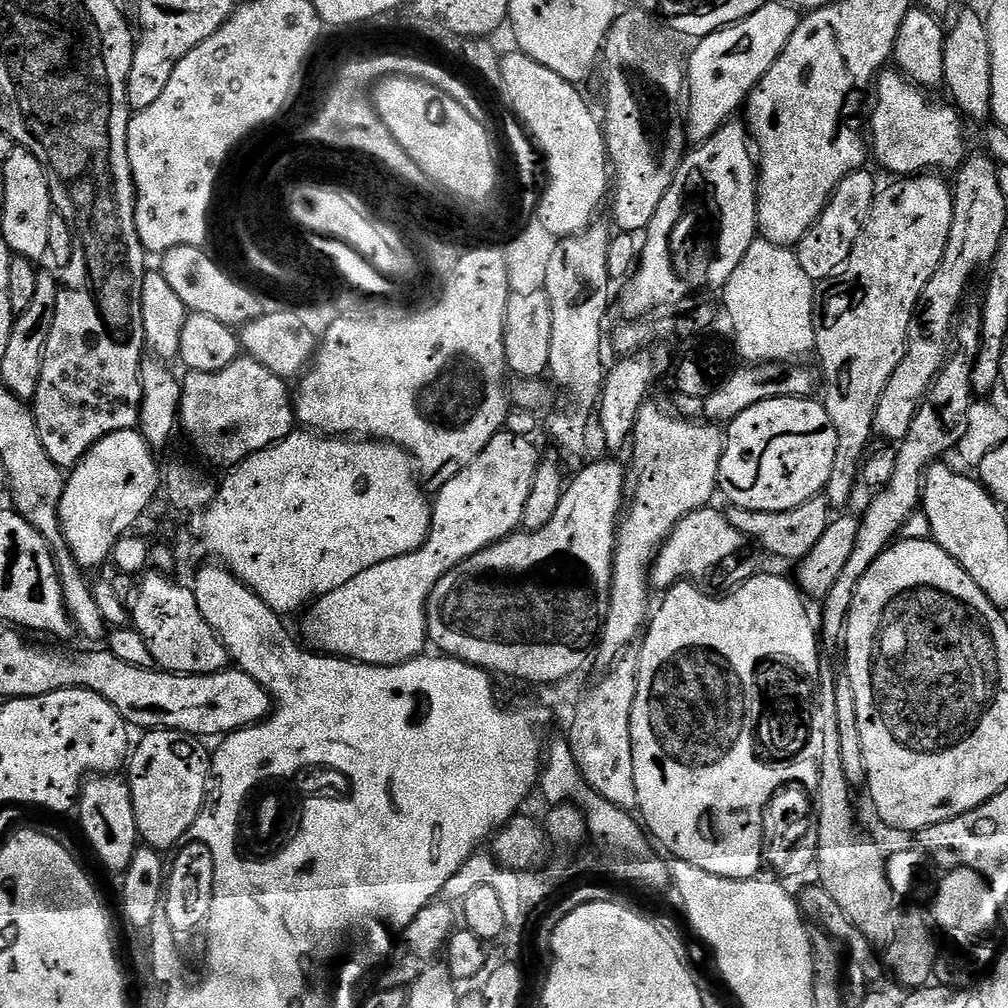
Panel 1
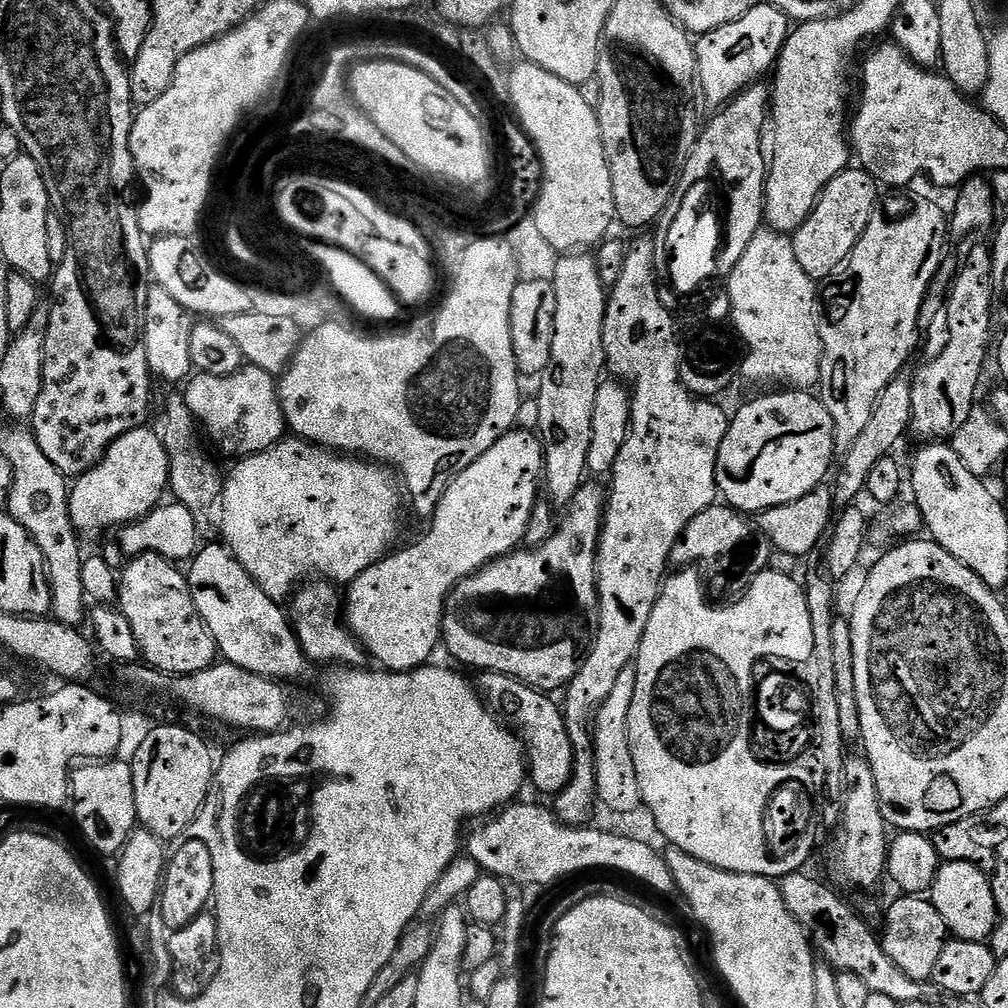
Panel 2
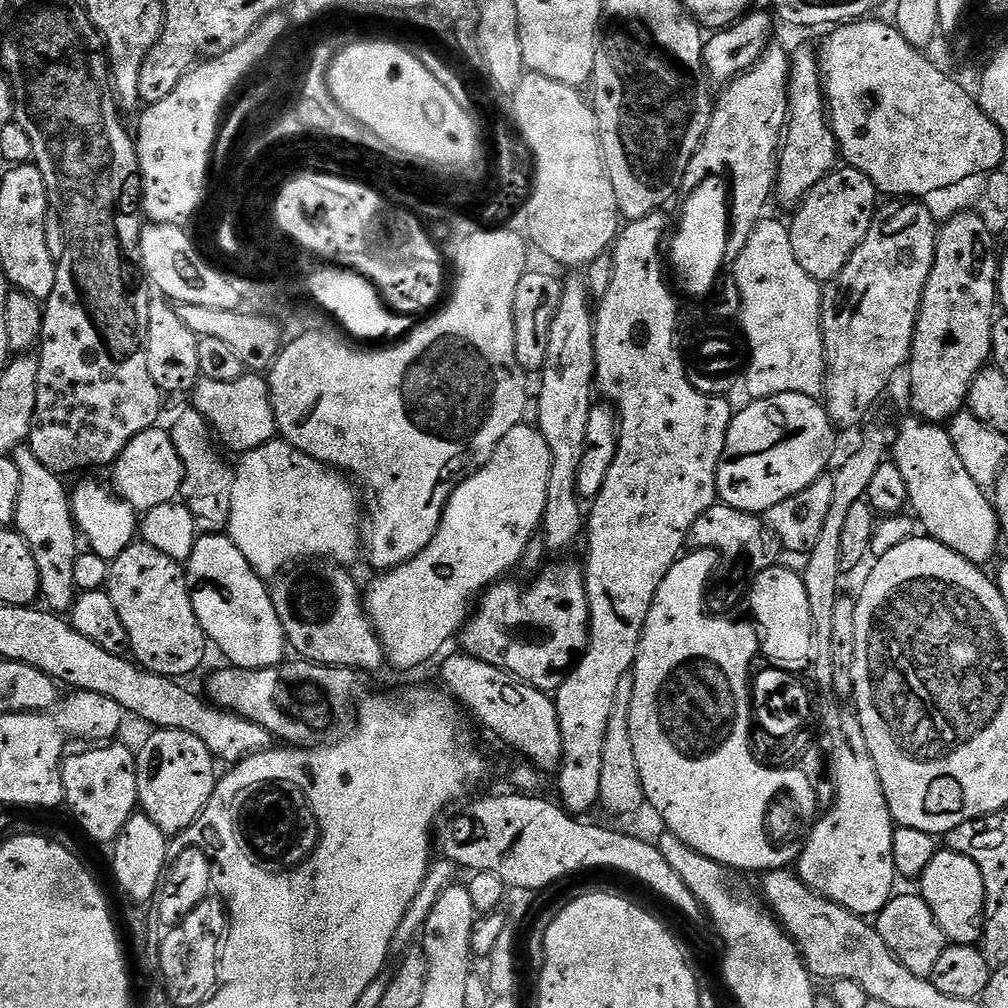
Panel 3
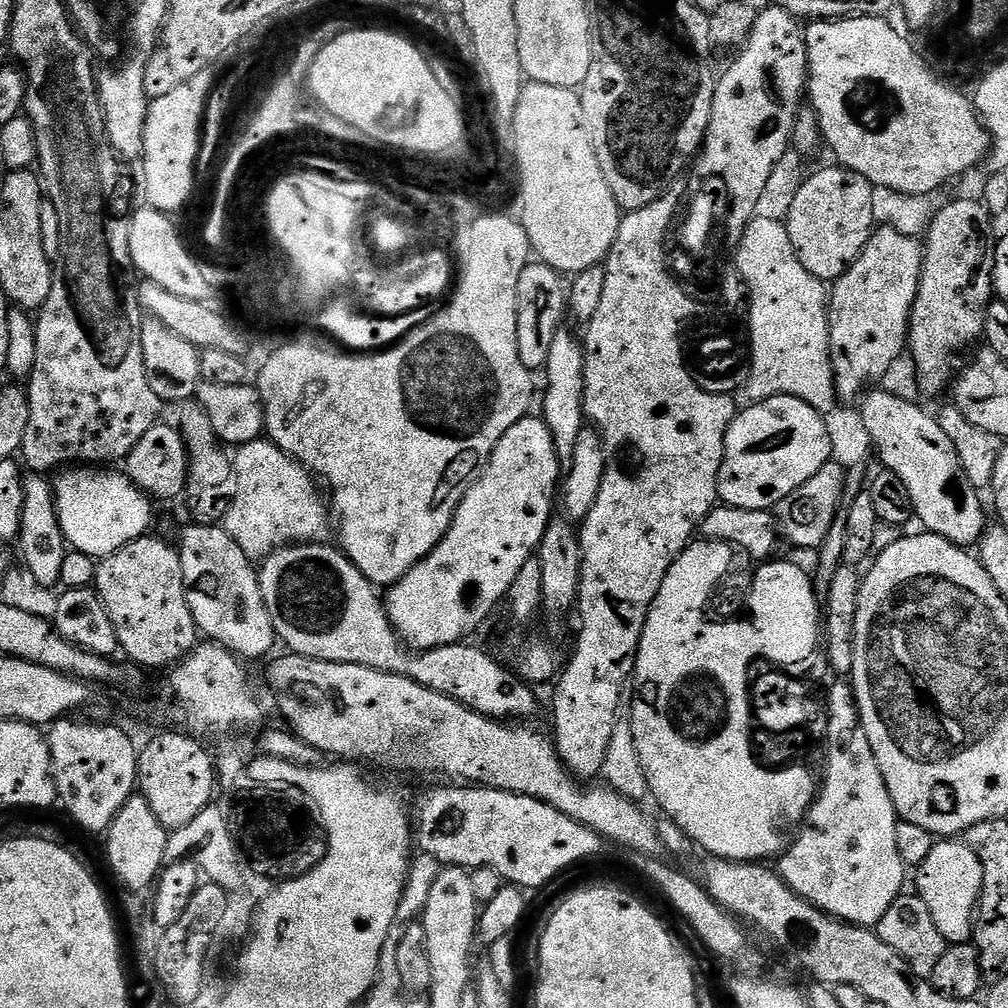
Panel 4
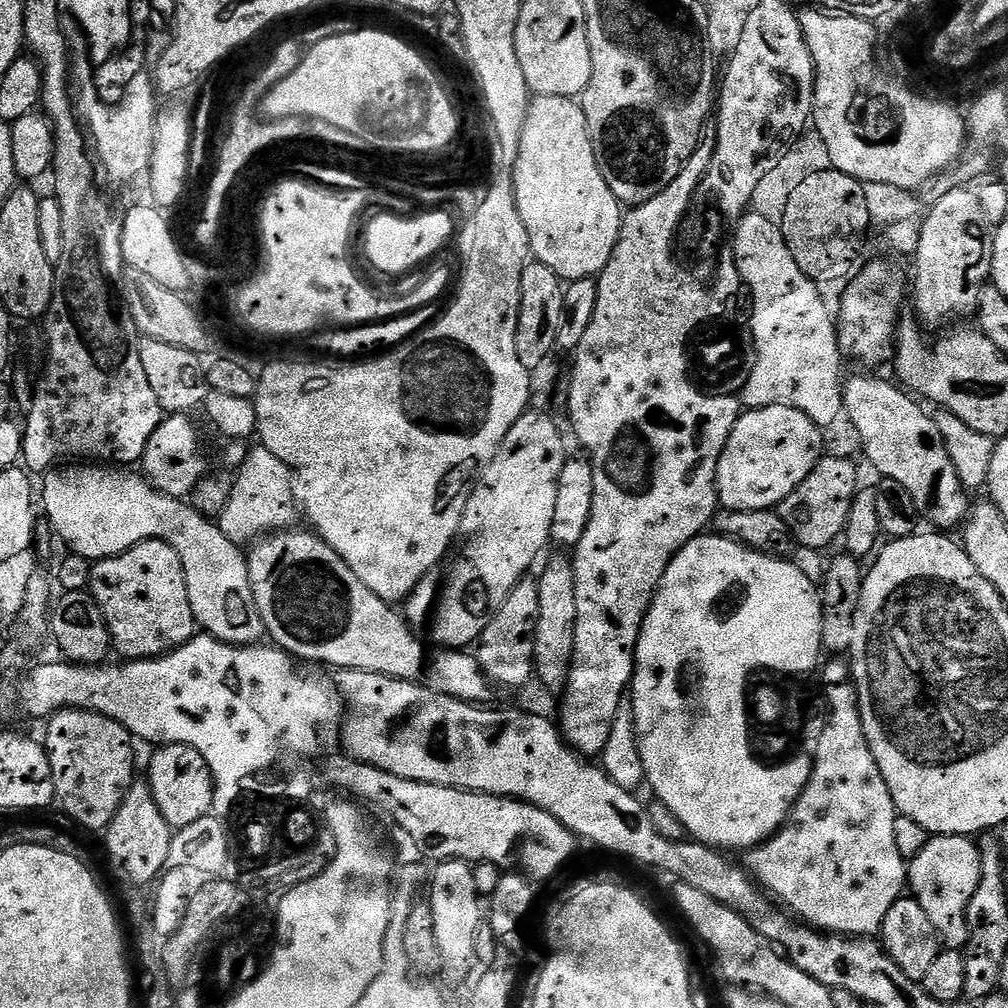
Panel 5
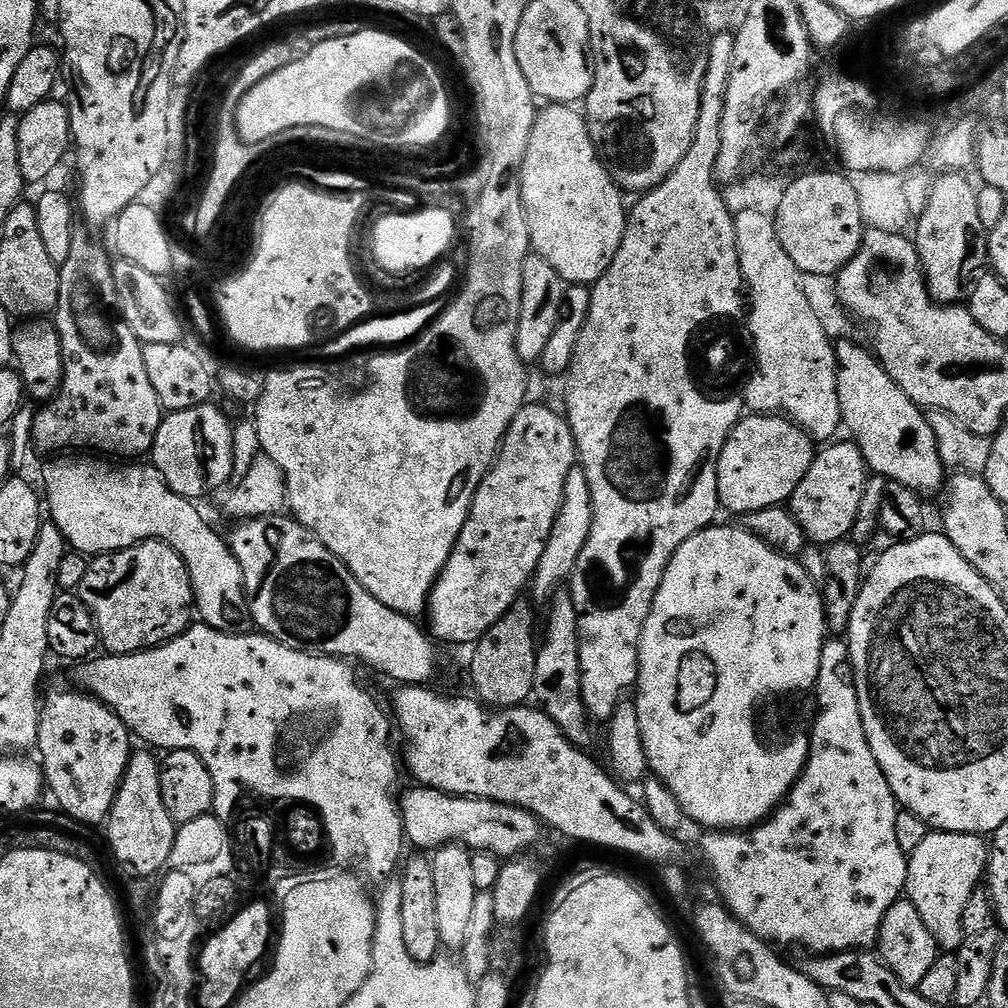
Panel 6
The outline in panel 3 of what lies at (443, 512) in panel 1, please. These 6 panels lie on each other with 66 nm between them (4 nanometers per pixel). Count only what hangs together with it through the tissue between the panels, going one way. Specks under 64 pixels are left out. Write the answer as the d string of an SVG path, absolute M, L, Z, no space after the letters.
M522 423L498 442L486 466L456 485L430 546L406 563L381 571L377 575L380 577L363 593L364 611L384 648L384 658L389 665L408 672L434 659L447 646L448 639L459 633L481 593L505 579L511 573L508 571L519 565L526 542L540 531L546 510L546 485L549 483L550 446L546 446L546 438L542 438L539 427Z

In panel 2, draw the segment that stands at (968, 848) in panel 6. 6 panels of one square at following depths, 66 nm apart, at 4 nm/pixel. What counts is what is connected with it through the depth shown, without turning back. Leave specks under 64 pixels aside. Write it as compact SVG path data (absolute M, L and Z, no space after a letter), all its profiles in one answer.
M945 859L932 883L930 899L938 914L942 914L942 922L946 922L949 933L955 939L970 942L991 941L998 919L994 890L990 886L988 875L978 864Z

